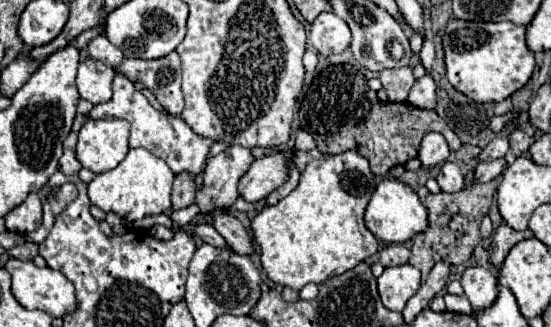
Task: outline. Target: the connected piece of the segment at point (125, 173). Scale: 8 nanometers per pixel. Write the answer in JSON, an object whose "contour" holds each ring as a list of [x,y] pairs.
{"contour":[[[138,147],[138,149],[130,149],[126,159],[116,169],[96,175],[94,181],[88,185],[88,195],[90,201],[98,205],[102,211],[114,211],[126,221],[136,221],[146,215],[164,213],[166,209],[172,207],[170,201],[172,181],[174,181],[174,173],[166,165],[166,161]]]}

